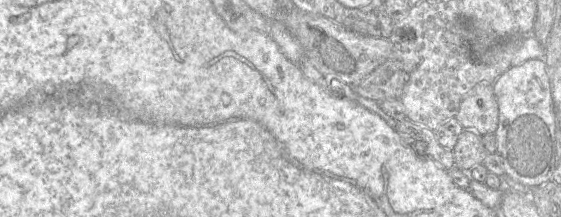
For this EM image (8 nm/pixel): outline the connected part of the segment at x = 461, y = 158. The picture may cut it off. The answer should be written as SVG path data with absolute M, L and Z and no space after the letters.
M463 129L455 147L452 150L455 158L455 168L469 171L478 164L482 164L488 152L485 149L482 136L472 130Z

